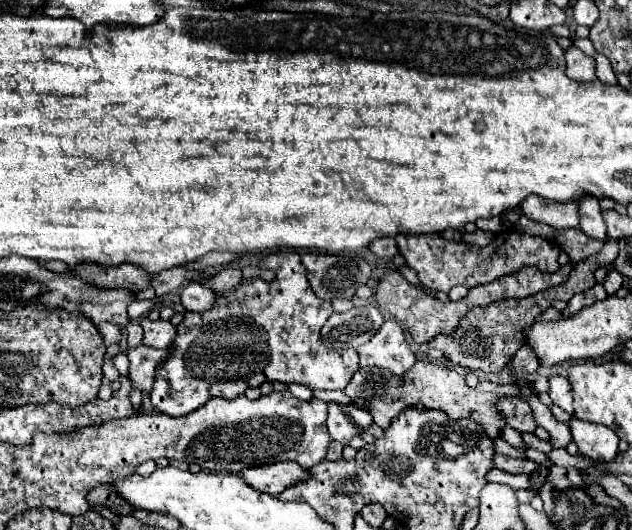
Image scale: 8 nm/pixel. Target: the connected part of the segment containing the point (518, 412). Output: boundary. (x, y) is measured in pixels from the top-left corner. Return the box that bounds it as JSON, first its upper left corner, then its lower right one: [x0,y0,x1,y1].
[501,398,537,432]

